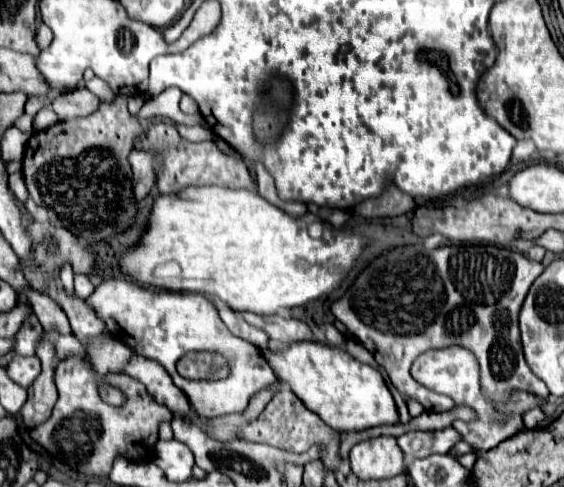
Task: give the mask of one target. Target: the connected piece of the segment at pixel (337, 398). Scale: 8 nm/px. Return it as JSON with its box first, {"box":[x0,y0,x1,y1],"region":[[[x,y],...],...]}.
{"box":[267,342,399,432],"region":[[[295,342],[279,352],[267,354],[267,360],[277,378],[285,382],[311,412],[319,414],[327,426],[337,428],[337,432],[367,430],[399,420],[393,396],[379,370],[355,360],[341,348],[315,342]]]}

